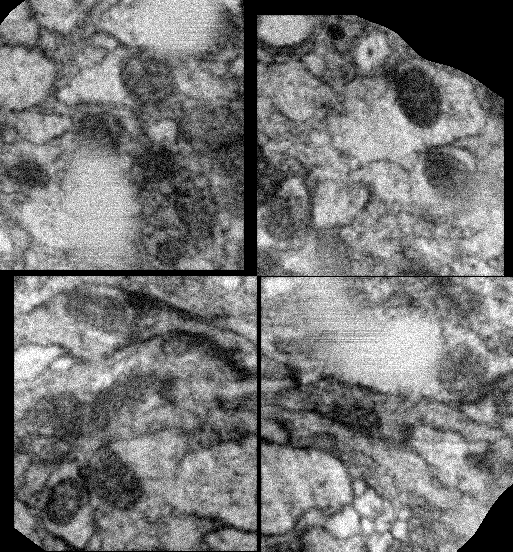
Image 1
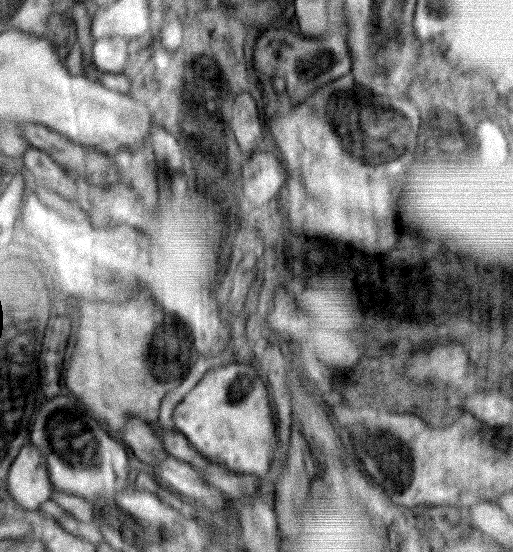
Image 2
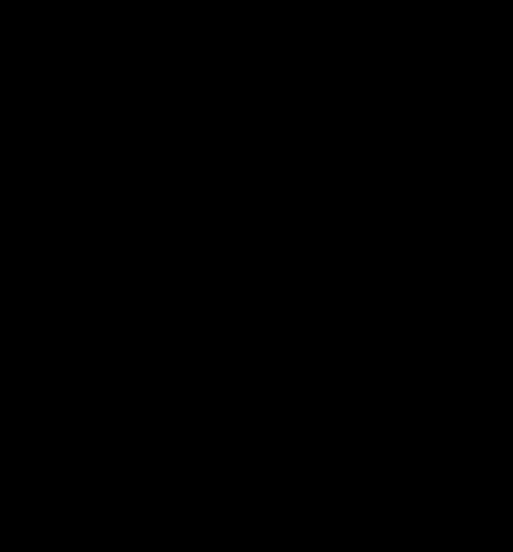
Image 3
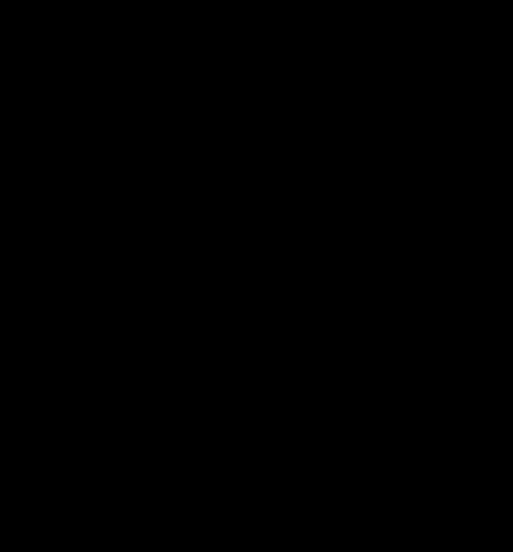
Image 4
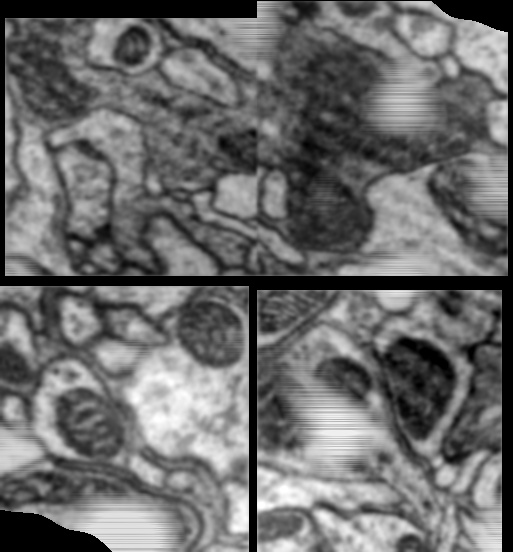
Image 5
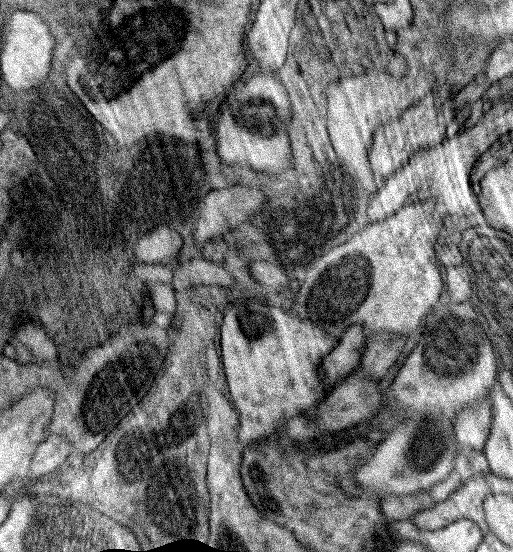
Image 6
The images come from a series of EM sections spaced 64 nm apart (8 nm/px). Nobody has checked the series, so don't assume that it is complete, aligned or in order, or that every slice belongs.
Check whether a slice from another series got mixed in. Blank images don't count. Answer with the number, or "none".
1

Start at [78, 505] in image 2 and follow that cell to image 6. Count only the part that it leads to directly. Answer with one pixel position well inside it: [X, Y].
[473, 427]

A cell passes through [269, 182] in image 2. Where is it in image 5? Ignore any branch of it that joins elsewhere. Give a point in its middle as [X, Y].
[128, 43]

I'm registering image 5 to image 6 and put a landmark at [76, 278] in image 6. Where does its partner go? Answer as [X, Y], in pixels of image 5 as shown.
[280, 104]

